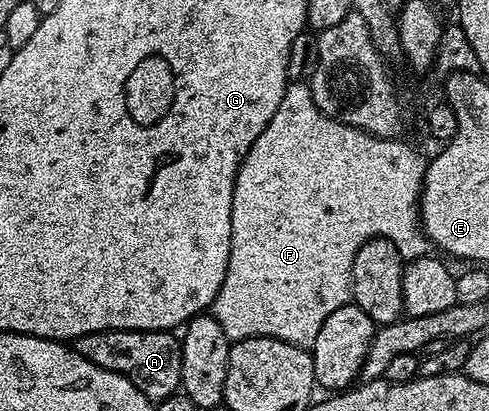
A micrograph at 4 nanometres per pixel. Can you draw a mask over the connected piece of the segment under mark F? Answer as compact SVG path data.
M293 81L286 85L283 99L279 99L279 107L275 115L271 115L271 123L263 127L259 139L247 151L243 163L235 179L233 206L231 207L231 255L227 263L227 275L223 275L223 287L219 287L219 295L215 295L211 306L211 315L223 327L230 342L242 341L248 337L274 337L283 343L291 343L300 349L312 350L315 339L323 323L331 315L331 311L339 311L339 307L350 304L353 288L351 287L351 263L355 263L355 255L363 243L373 237L386 237L401 252L406 262L414 261L417 257L426 256L430 252L431 242L423 235L419 220L419 202L421 185L425 182L426 158L421 158L407 142L402 139L376 137L356 129L350 125L331 119L319 107L313 98L313 90L305 81Z

